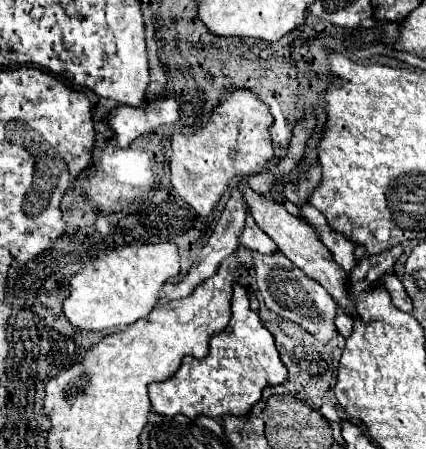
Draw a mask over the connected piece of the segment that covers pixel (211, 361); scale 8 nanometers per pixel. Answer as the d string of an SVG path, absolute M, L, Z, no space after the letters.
M236 285L232 295L232 319L228 327L210 339L210 353L206 359L186 357L172 379L164 383L152 383L148 387L152 409L158 415L174 417L178 413L194 419L196 415L208 415L222 419L224 415L246 415L260 399L266 387L282 385L288 379L272 333L260 323L260 317L250 309L248 293Z

